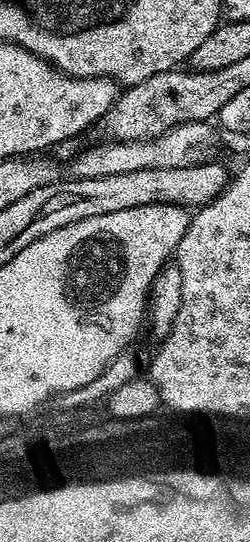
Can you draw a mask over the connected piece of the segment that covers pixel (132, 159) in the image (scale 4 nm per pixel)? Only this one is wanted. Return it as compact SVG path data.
M191 122L180 124L167 130L154 140L118 140L101 142L94 148L82 147L71 161L72 175L83 178L103 178L111 174L127 174L131 170L148 168L178 168L192 164L204 164L210 159L213 146L217 142L218 129L209 122Z

